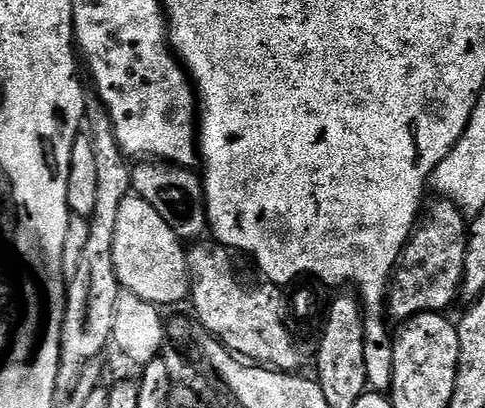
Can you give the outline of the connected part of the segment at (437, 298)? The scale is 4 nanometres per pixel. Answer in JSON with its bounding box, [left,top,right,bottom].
[387,196,469,320]

